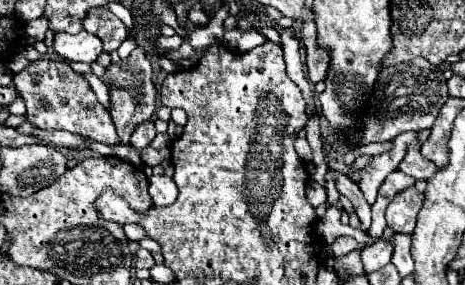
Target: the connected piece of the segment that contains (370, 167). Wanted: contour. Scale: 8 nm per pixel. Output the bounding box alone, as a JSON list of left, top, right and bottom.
[359,131,419,205]

